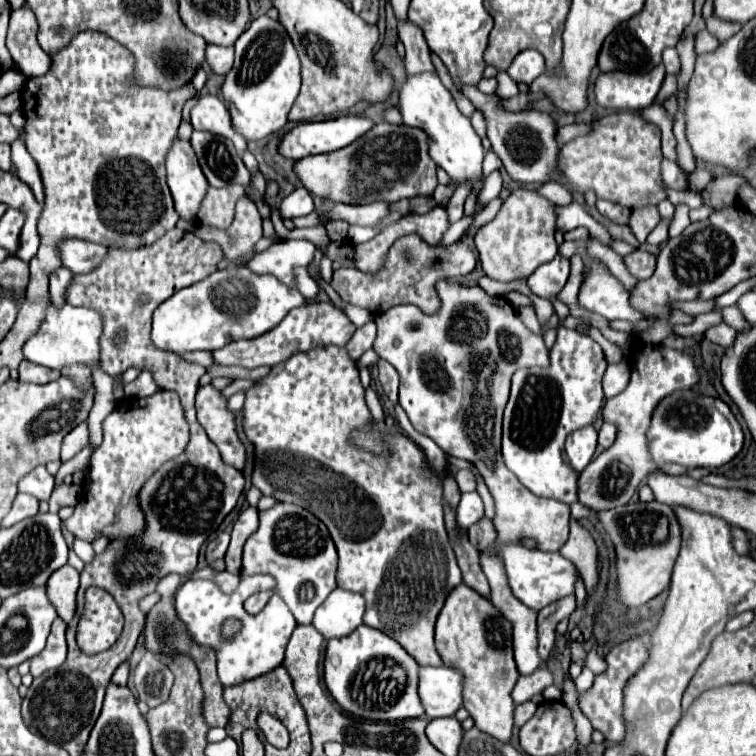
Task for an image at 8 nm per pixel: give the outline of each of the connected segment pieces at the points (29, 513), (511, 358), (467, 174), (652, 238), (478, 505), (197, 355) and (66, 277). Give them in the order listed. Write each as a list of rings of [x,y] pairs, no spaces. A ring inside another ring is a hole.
[[[18,494],[12,504],[12,510],[2,520],[2,528],[10,528],[12,524],[18,524],[20,520],[32,518],[34,514],[38,514],[38,500],[30,494]]]
[[[448,278],[436,282],[436,292],[440,298],[440,310],[434,314],[424,314],[418,306],[402,304],[386,310],[376,316],[374,322],[378,326],[378,336],[374,342],[374,350],[380,358],[388,360],[400,374],[400,406],[406,410],[412,426],[432,438],[444,452],[454,458],[470,460],[486,480],[486,486],[496,504],[494,526],[498,530],[496,542],[520,542],[520,538],[528,536],[538,542],[540,550],[558,552],[558,548],[568,540],[568,524],[570,524],[570,508],[556,500],[546,500],[524,486],[510,474],[510,470],[502,462],[500,454],[500,434],[502,434],[502,412],[510,394],[510,378],[518,368],[540,366],[546,368],[550,364],[548,348],[542,340],[542,334],[530,332],[524,322],[518,318],[506,298],[490,296],[480,286],[462,286],[458,282],[450,282]],[[410,324],[416,324],[416,330],[410,330]],[[486,372],[494,372],[490,376],[492,384],[486,386]]]
[[[420,72],[420,74],[408,74],[406,82],[400,86],[400,100],[398,100],[398,110],[402,114],[402,120],[404,124],[408,126],[416,126],[416,128],[422,128],[424,132],[428,132],[428,140],[430,140],[430,154],[432,158],[436,160],[436,164],[440,168],[444,168],[450,178],[452,178],[452,184],[442,185],[439,184],[434,191],[434,199],[437,205],[441,206],[441,202],[447,202],[447,196],[452,196],[456,191],[456,188],[460,186],[460,182],[472,181],[471,192],[477,192],[476,202],[478,196],[483,188],[483,171],[482,164],[484,160],[484,148],[480,144],[480,136],[476,134],[476,130],[472,128],[470,124],[470,118],[462,116],[450,90],[440,82],[438,78],[438,72]]]
[[[661,220],[656,228],[648,234],[648,240],[646,240],[646,242],[652,244],[652,246],[658,246],[658,244],[666,242],[666,240],[668,240],[668,229],[670,224],[671,220]]]
[[[478,492],[462,494],[462,500],[458,504],[458,524],[462,528],[470,528],[482,518],[484,518],[484,504],[482,504],[480,494]]]
[[[184,352],[184,354],[180,354],[180,356],[182,356],[184,360],[188,360],[188,362],[196,362],[196,364],[200,364],[200,366],[204,366],[204,368],[214,364],[208,352]]]
[[[64,266],[56,268],[56,270],[50,274],[50,294],[54,296],[56,304],[66,304],[64,292],[66,292],[66,288],[68,288],[72,276],[74,276],[74,274],[72,274],[68,268],[64,268]]]

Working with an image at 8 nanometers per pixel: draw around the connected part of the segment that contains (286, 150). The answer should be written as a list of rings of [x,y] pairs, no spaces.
[[[338,116],[322,122],[304,122],[292,128],[280,144],[280,154],[300,160],[314,154],[328,154],[340,150],[342,146],[350,146],[372,130],[374,122],[366,116]]]

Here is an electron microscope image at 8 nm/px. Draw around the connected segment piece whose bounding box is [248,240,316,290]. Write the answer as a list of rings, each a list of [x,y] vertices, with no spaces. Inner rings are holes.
[[[284,240],[256,254],[248,268],[254,274],[272,274],[290,290],[296,290],[296,268],[306,268],[314,258],[316,246],[310,240]]]

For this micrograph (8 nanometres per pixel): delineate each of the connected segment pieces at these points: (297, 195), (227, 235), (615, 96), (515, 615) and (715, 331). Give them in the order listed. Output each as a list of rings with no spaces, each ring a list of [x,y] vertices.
[[[296,188],[292,194],[288,194],[280,202],[282,218],[296,218],[296,216],[308,216],[314,210],[314,202],[308,190]]]
[[[246,194],[238,200],[236,216],[234,222],[228,226],[228,230],[198,224],[192,230],[192,234],[196,234],[202,240],[214,240],[224,250],[224,258],[230,262],[250,258],[254,254],[256,242],[264,236],[262,218],[254,202]]]
[[[664,66],[648,74],[628,74],[628,72],[610,72],[600,74],[594,86],[596,104],[612,110],[642,110],[648,108],[664,80]]]
[[[480,556],[480,564],[482,564],[482,570],[490,582],[490,588],[492,588],[492,602],[494,606],[504,614],[504,618],[508,618],[514,626],[514,660],[516,660],[516,666],[518,666],[518,672],[522,676],[528,676],[528,674],[534,674],[536,670],[540,668],[546,668],[546,660],[542,660],[538,656],[538,638],[536,638],[536,630],[538,630],[538,624],[536,624],[536,612],[528,606],[524,606],[510,590],[508,586],[508,580],[504,576],[504,566],[500,564],[498,558],[494,556]]]
[[[720,322],[720,324],[716,324],[716,326],[710,326],[704,336],[706,336],[710,342],[716,342],[716,344],[720,344],[720,346],[726,348],[726,346],[730,346],[730,342],[734,342],[736,330],[734,330],[732,326]]]

